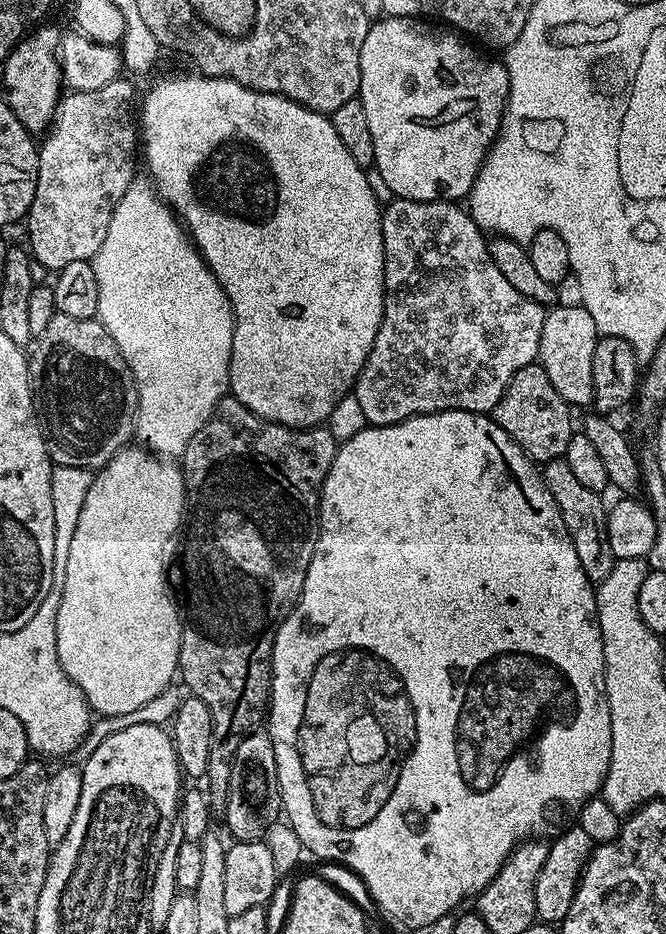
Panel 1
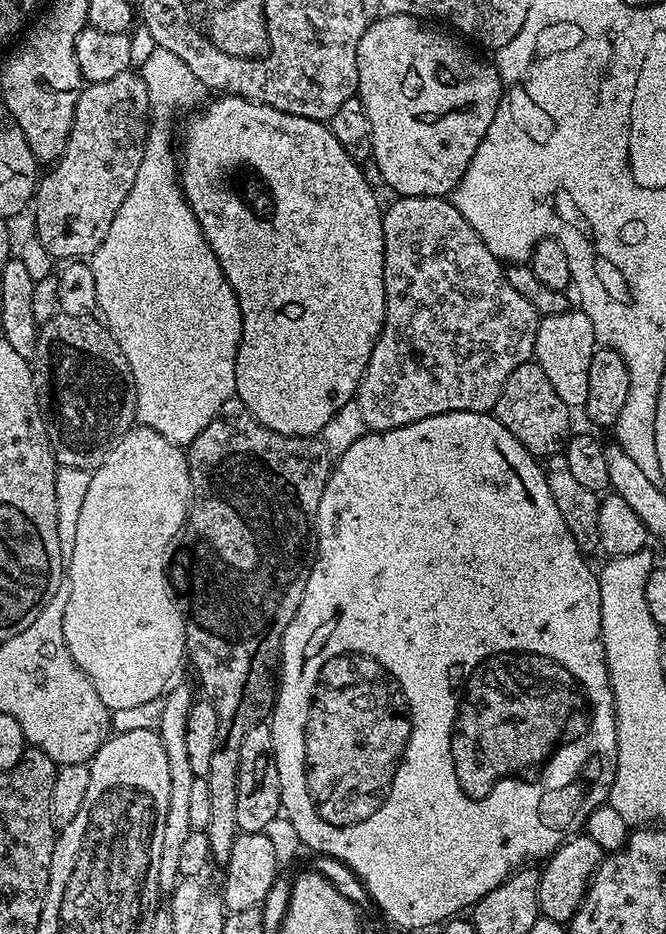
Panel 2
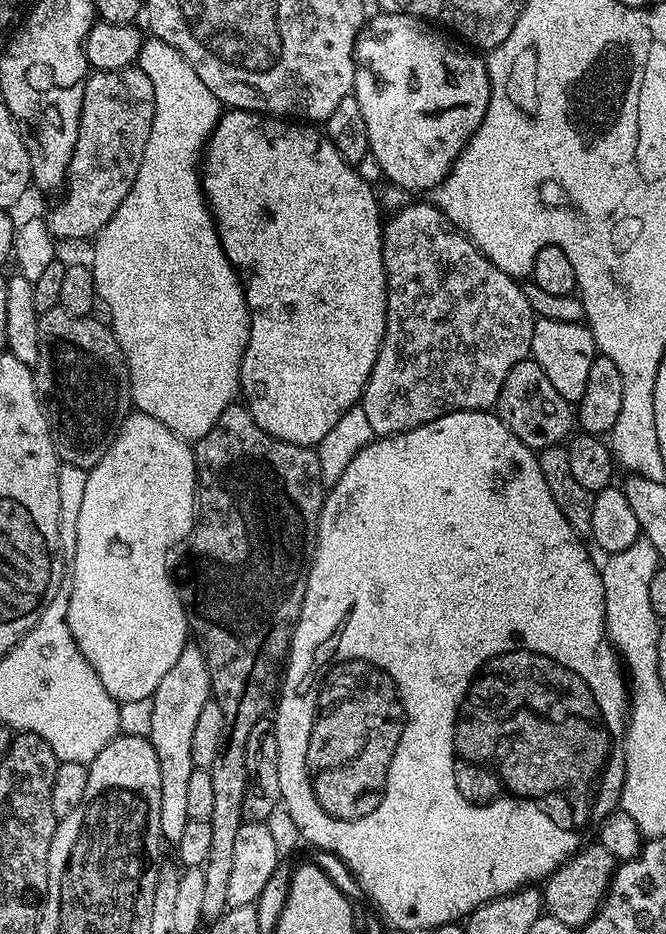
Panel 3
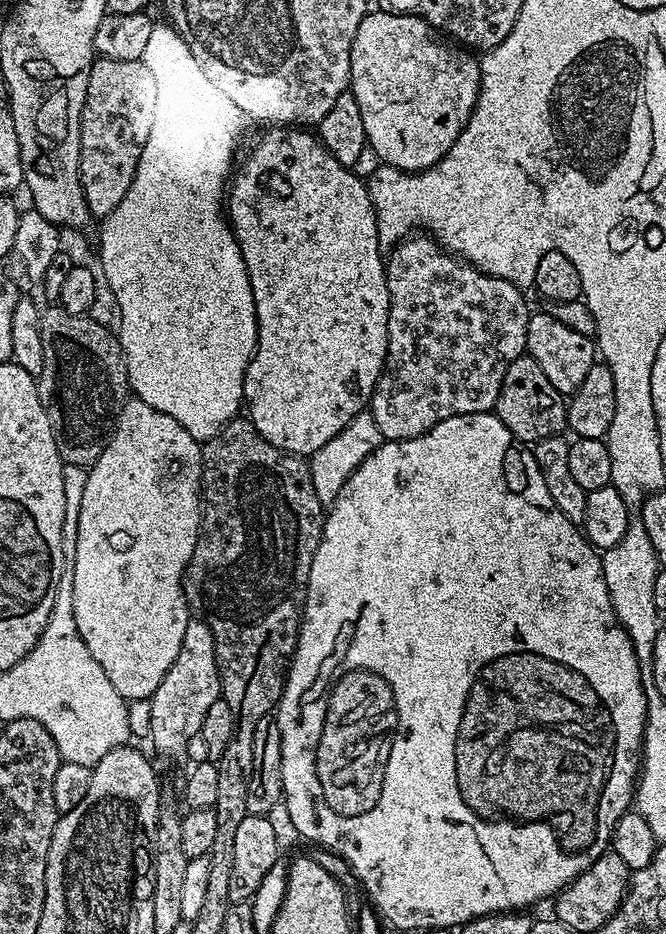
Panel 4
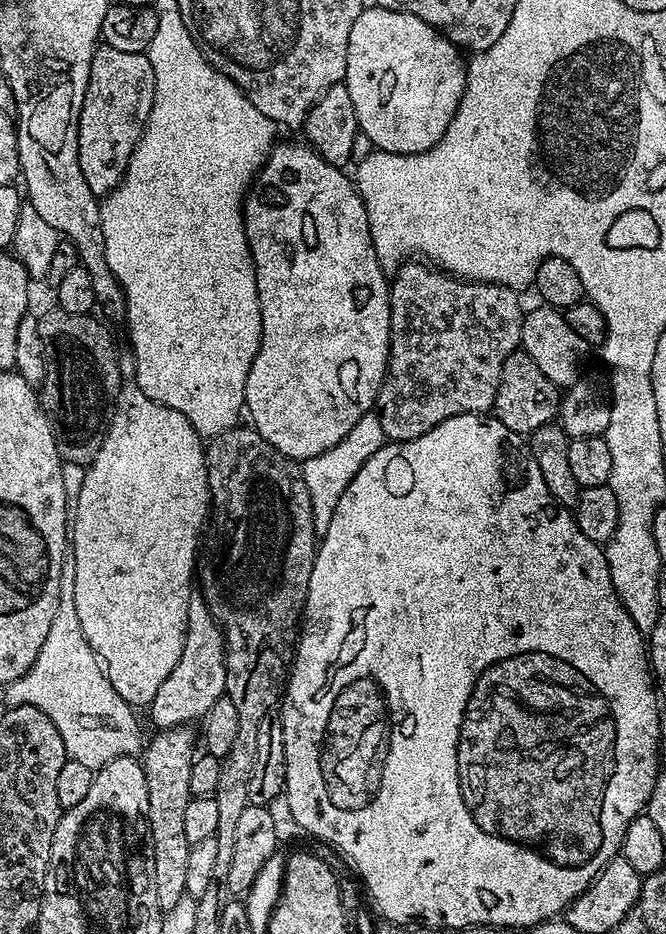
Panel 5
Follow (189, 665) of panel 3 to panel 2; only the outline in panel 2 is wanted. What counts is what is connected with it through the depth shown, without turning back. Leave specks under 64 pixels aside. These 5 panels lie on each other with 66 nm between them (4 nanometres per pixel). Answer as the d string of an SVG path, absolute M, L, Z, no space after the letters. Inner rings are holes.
M180 684L176 689L174 688L163 697L163 700L165 700L164 705L160 708L160 726L158 726L160 742L165 750L170 774L170 792L168 809L166 810L166 822L162 830L162 858L158 866L158 878L163 887L168 890L176 887L177 879L180 876L178 853L182 850L182 842L186 839L186 834L193 831L190 826L189 799L190 786L194 786L194 782L197 779L190 770L190 758L186 758L186 728L188 716L191 714L194 703L194 695L192 696L192 688L188 684Z

